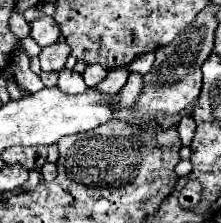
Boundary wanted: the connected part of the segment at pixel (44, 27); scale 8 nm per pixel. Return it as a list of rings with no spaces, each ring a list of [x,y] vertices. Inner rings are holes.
[[[42,16],[30,24],[30,36],[38,42],[38,46],[50,46],[58,42],[60,28],[56,26],[56,20],[52,16]]]

